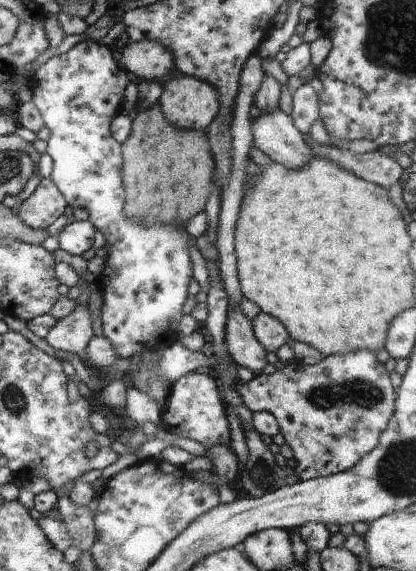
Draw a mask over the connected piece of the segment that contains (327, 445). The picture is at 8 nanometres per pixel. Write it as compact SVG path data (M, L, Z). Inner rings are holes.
M357 349L357 351L351 351L351 353L345 353L345 355L332 354L325 356L322 361L315 365L304 365L295 359L291 362L284 364L283 369L279 369L273 373L273 375L257 375L254 379L251 379L248 383L236 382L235 391L239 393L239 397L249 411L252 413L268 412L278 422L280 433L285 438L286 444L293 450L296 467L294 469L295 475L299 480L309 480L310 478L326 477L329 475L339 474L340 472L348 471L352 469L363 460L363 457L373 452L373 449L377 448L377 445L381 443L381 437L387 430L389 421L395 413L397 405L397 389L393 387L390 379L390 373L385 369L384 363L381 363L377 359L377 353L370 351L369 349Z

